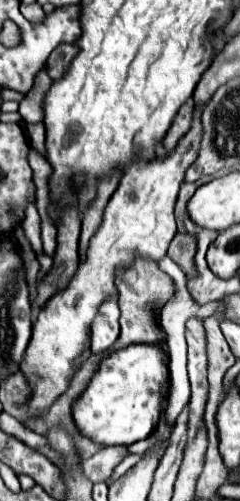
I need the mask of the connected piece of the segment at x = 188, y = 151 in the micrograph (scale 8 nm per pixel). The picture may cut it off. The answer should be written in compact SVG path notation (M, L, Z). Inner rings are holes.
M203 105L193 107L193 121L187 135L179 139L177 147L169 151L165 159L141 159L123 171L119 187L105 207L103 223L89 241L87 261L79 265L71 283L45 303L37 321L33 323L33 335L25 351L25 359L21 361L21 371L33 387L33 395L29 399L29 415L41 417L51 407L51 403L67 389L71 377L75 375L73 361L85 351L87 331L99 311L99 305L109 301L117 291L115 269L129 265L135 255L151 257L157 261L165 257L167 247L177 233L173 213L175 199L179 195L179 187L185 179L187 167L191 167L191 163L195 163L199 155L199 139L203 131L201 111Z

